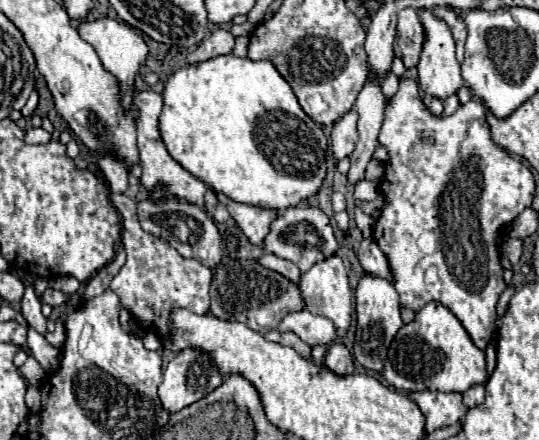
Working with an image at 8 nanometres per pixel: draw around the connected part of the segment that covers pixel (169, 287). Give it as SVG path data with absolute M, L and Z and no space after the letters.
M116 192L110 194L110 200L122 216L122 246L124 246L126 256L128 256L126 264L120 268L120 272L110 282L110 290L120 298L120 308L128 310L140 322L142 328L146 328L148 332L154 332L162 338L168 336L168 328L172 324L172 320L170 320L172 310L186 308L194 314L208 314L208 310L210 310L210 282L212 282L214 272L210 268L206 268L204 264L200 264L198 260L182 258L168 244L168 240L158 238L150 232L144 232L138 224L138 218L136 218L136 200L130 200L126 194L116 194Z

